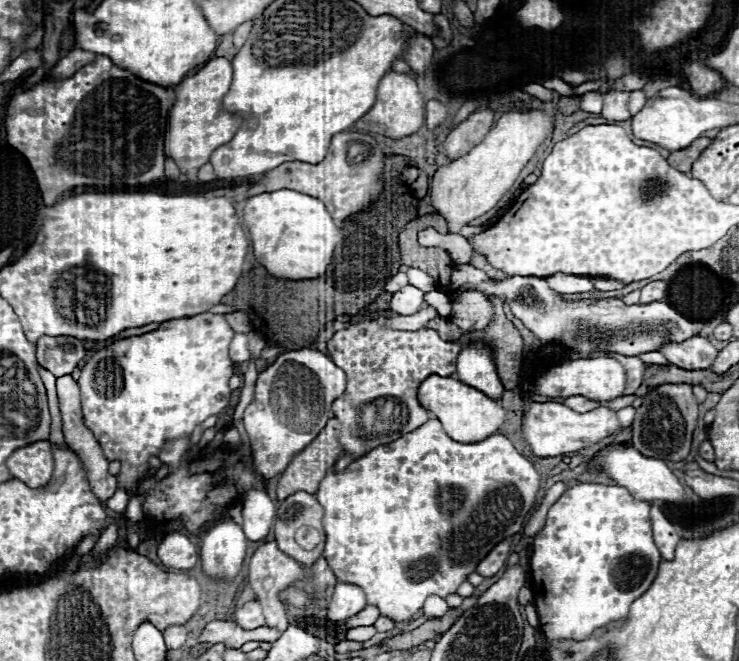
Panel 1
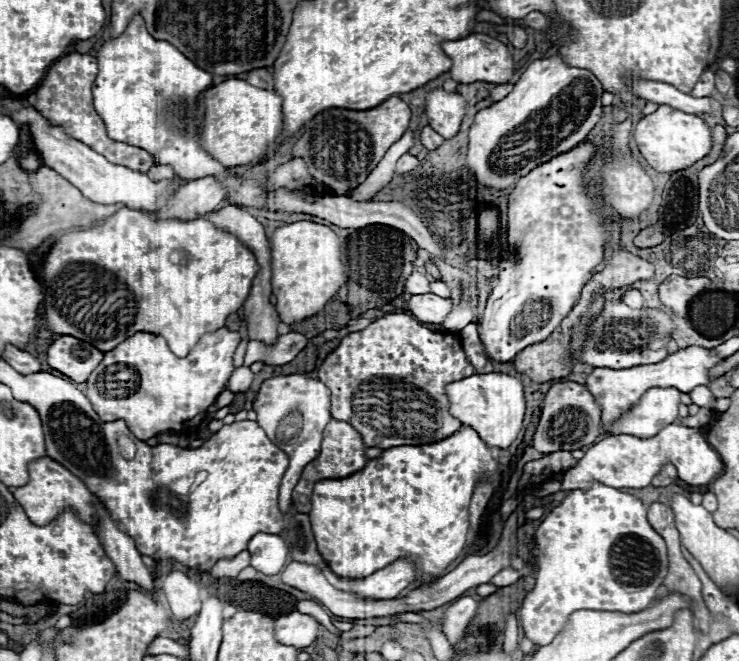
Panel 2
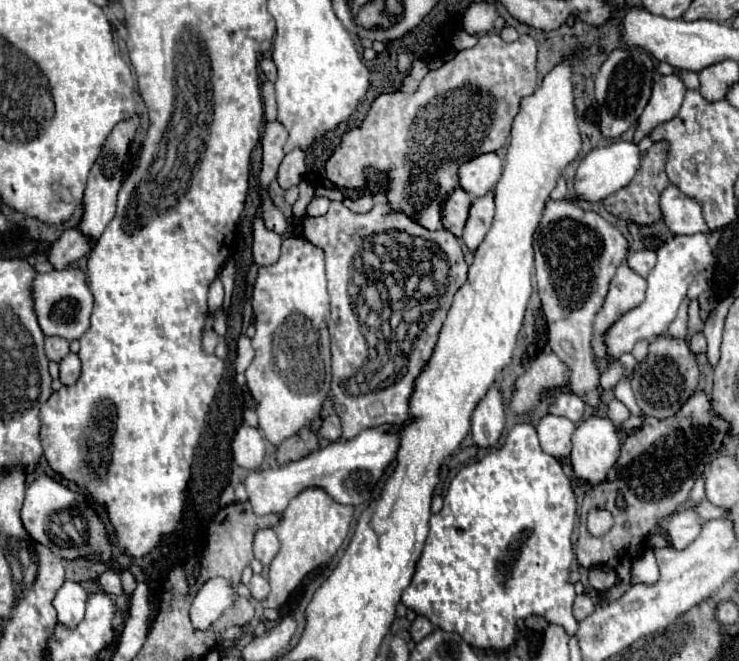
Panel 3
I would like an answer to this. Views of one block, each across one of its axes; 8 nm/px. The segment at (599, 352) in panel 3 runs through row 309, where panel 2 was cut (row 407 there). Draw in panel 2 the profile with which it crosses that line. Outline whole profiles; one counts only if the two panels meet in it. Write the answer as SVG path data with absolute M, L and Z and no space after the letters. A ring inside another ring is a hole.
M688 346L688 348L682 348L682 350L666 356L658 364L632 366L632 368L620 368L620 370L594 368L586 380L586 388L594 394L594 398L598 400L598 404L602 408L602 426L608 434L608 428L614 424L614 420L618 420L622 414L626 414L634 404L638 404L638 400L642 398L642 394L646 390L650 390L654 386L662 386L662 388L672 386L682 392L690 392L696 386L708 386L708 382L716 380L714 376L710 376L710 370L718 364L720 364L720 358L716 352L702 348L702 346Z

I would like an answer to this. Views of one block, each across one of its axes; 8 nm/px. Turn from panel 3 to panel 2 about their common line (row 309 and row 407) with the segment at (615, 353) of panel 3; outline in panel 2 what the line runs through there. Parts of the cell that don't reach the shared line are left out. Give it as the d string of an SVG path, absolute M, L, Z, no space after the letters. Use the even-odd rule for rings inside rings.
M650 388L632 410L612 424L610 434L630 434L638 438L658 434L658 430L678 420L680 394L676 388Z

